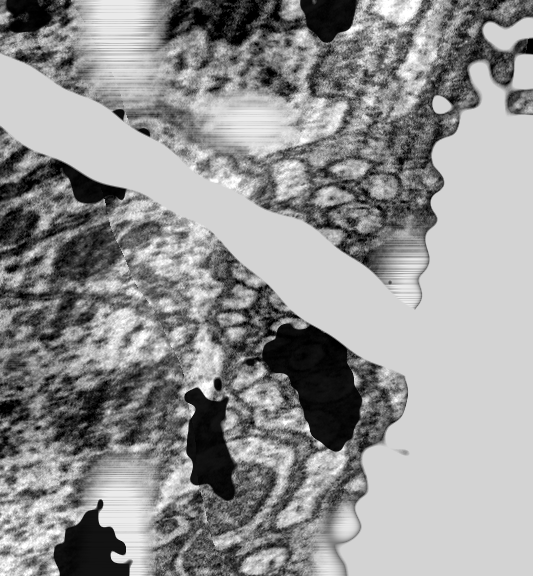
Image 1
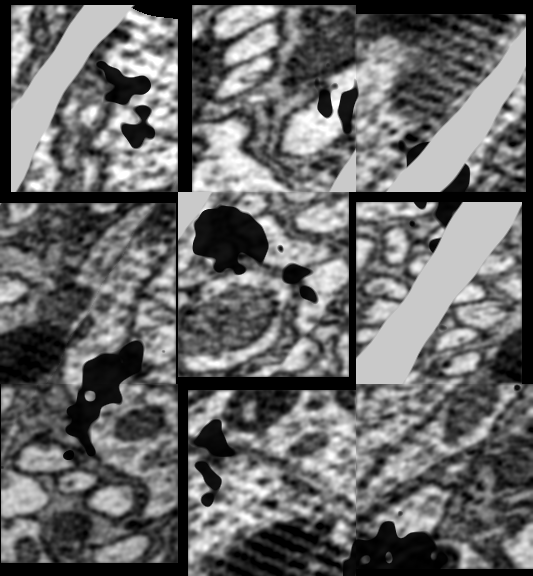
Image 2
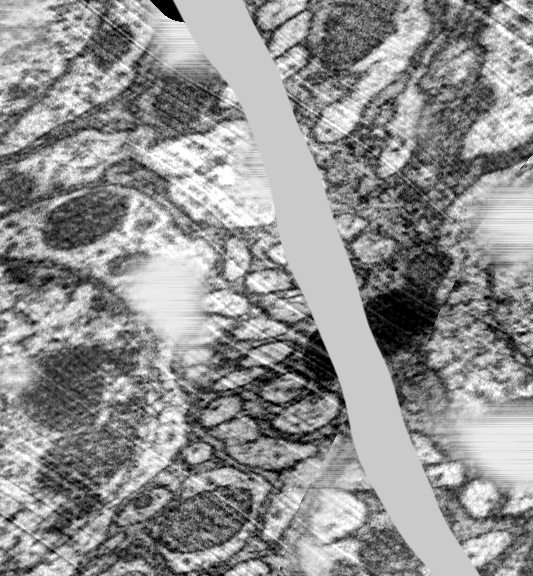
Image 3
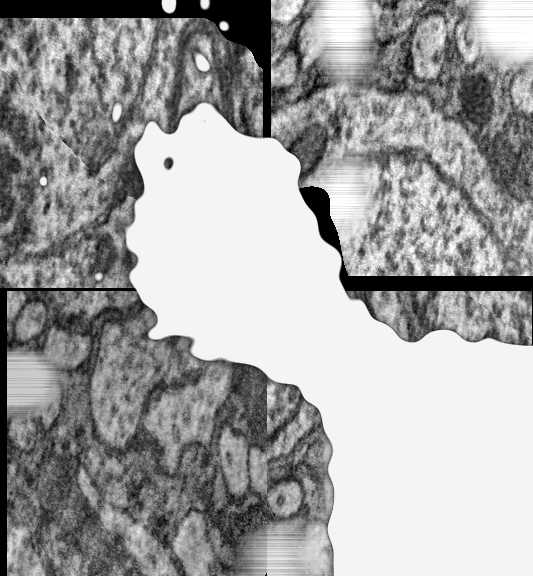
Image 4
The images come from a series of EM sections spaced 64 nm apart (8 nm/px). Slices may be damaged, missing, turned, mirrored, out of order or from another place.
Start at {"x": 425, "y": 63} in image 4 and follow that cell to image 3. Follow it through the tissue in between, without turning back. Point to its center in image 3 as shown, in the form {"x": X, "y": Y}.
{"x": 316, "y": 411}

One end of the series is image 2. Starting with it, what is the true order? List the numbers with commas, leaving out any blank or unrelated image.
2, 3, 1, 4

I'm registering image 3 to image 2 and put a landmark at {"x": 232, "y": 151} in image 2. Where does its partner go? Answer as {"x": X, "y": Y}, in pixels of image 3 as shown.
{"x": 221, "y": 166}

